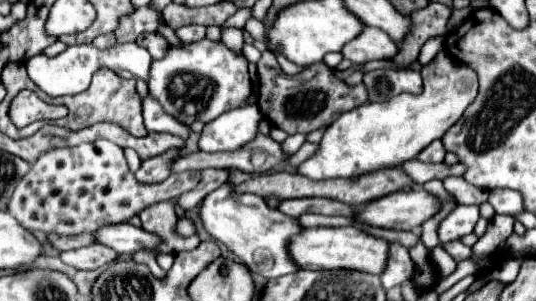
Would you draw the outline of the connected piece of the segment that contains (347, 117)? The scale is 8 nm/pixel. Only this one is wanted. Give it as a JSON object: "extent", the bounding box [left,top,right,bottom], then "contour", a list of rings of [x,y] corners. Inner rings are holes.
{"extent":[297,50,477,180],"contour":[[[441,50],[427,66],[421,68],[423,94],[399,94],[387,102],[367,102],[349,112],[343,112],[323,132],[319,148],[303,164],[297,174],[309,180],[331,178],[359,178],[367,172],[383,168],[397,168],[413,160],[433,140],[441,138],[465,112],[469,102],[477,94],[477,74],[467,66],[453,62],[453,58]]]}

